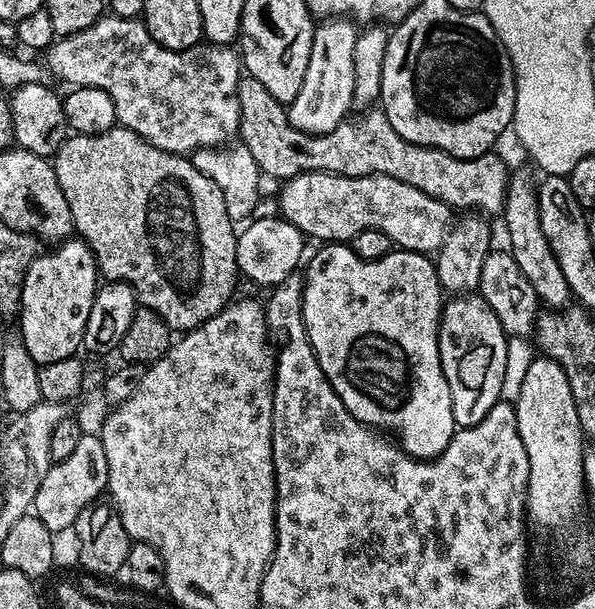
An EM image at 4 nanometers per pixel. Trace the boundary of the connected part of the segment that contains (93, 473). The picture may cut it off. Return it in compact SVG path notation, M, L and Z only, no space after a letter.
M86 432L82 440L78 440L74 452L70 452L66 460L53 462L46 476L42 476L42 484L39 485L37 495L34 496L32 510L36 518L42 520L42 524L46 524L48 530L71 531L76 525L82 508L92 505L107 491L107 488L106 448L102 448L99 433Z

